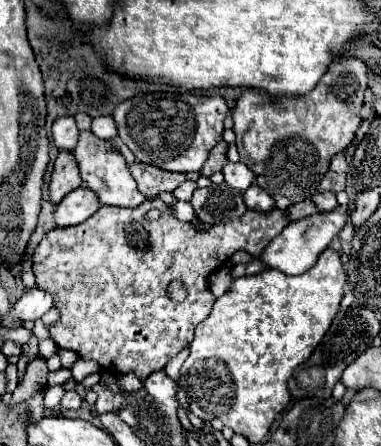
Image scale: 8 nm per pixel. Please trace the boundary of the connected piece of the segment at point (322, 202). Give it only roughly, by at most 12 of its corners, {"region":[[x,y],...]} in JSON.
{"region":[[332,192],[314,194],[312,202],[320,212],[336,210],[338,202]]}

